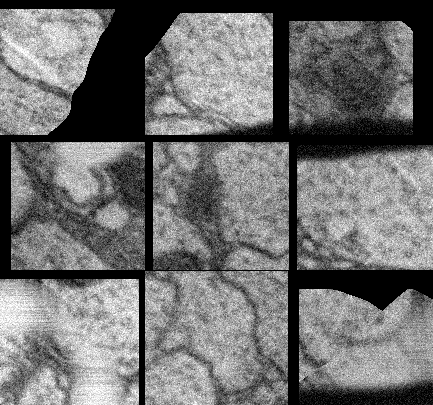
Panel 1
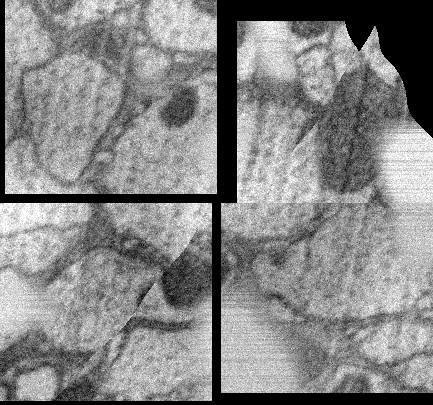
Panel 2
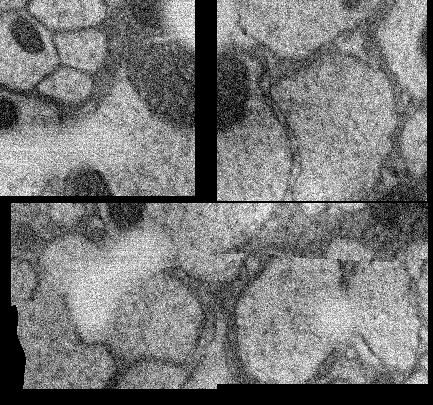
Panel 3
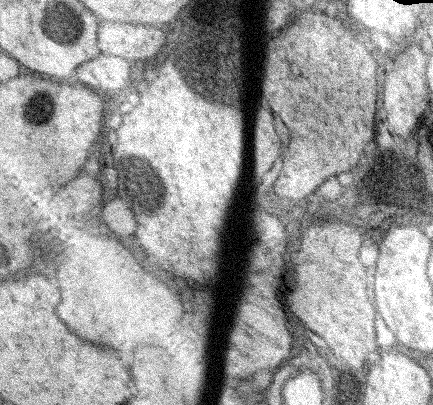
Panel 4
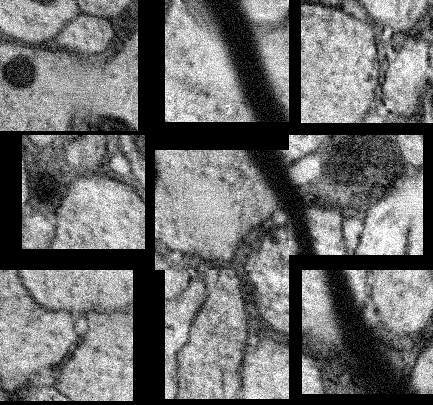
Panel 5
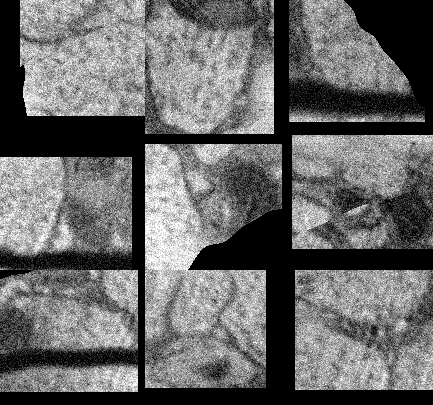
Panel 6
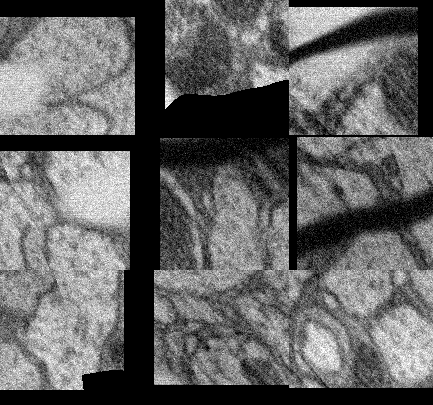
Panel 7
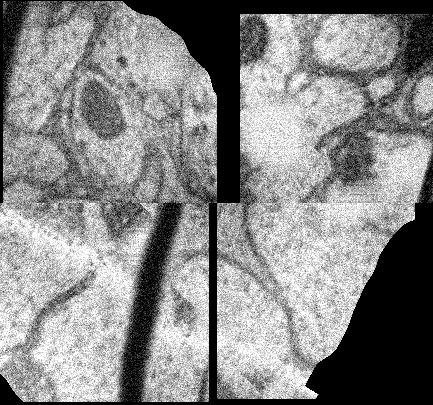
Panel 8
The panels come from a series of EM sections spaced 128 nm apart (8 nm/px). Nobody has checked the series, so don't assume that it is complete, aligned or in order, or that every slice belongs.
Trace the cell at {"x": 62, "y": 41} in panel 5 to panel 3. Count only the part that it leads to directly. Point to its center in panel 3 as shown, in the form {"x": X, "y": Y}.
{"x": 69, "y": 86}

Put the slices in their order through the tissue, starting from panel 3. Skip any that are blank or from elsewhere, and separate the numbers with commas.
3, 5, 4, 2, 1, 7, 6, 8

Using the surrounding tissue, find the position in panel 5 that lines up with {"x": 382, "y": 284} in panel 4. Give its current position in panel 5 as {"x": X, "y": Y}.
{"x": 362, "y": 244}

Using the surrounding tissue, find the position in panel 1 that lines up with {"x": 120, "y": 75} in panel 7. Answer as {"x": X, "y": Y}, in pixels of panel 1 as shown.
{"x": 163, "y": 302}

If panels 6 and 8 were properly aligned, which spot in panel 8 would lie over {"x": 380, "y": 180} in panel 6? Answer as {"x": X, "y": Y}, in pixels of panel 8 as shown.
{"x": 385, "y": 21}

